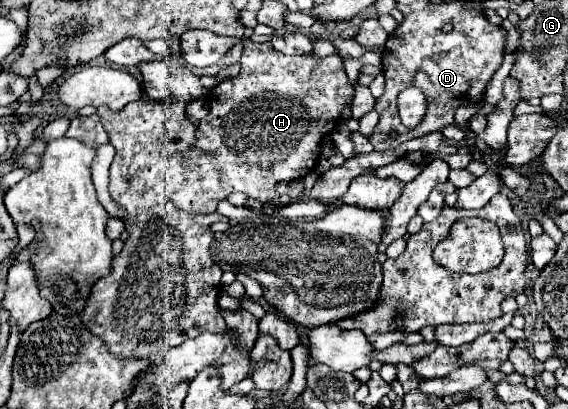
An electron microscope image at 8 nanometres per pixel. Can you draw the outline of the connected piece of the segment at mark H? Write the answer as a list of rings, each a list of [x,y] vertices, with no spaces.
[[[249,37],[241,39],[241,73],[233,79],[217,83],[207,97],[209,113],[197,127],[197,151],[191,151],[191,167],[171,163],[165,171],[167,195],[177,209],[189,215],[211,215],[217,211],[217,203],[227,199],[229,193],[241,191],[251,199],[267,203],[275,197],[275,185],[279,181],[295,181],[315,169],[321,141],[331,135],[341,119],[345,107],[351,105],[353,85],[347,79],[343,61],[337,53],[329,57],[307,55],[283,55],[271,43],[255,43]]]

